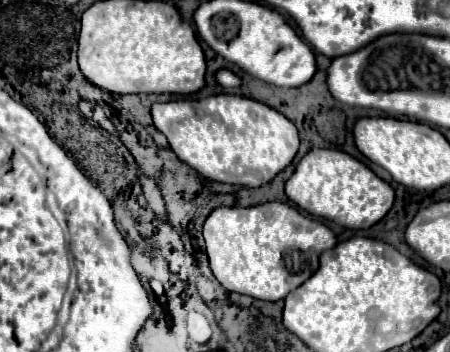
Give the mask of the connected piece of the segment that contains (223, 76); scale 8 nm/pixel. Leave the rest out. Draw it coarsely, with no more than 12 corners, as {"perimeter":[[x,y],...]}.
{"perimeter":[[218,70],[216,82],[224,88],[236,88],[242,84],[234,72]]}

